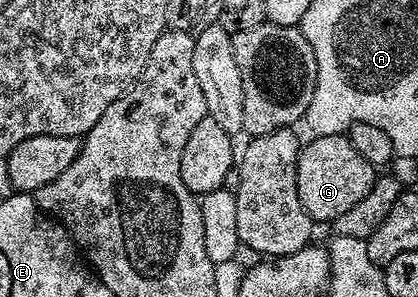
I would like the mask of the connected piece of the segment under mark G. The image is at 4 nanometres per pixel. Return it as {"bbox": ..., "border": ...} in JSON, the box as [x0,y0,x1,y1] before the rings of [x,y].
{"bbox":[298,133,376,222],"border":[[[341,133],[315,136],[310,139],[314,141],[301,146],[298,155],[298,194],[315,222],[333,222],[335,217],[344,215],[348,207],[356,207],[364,195],[374,190],[376,166],[348,138]]]}

